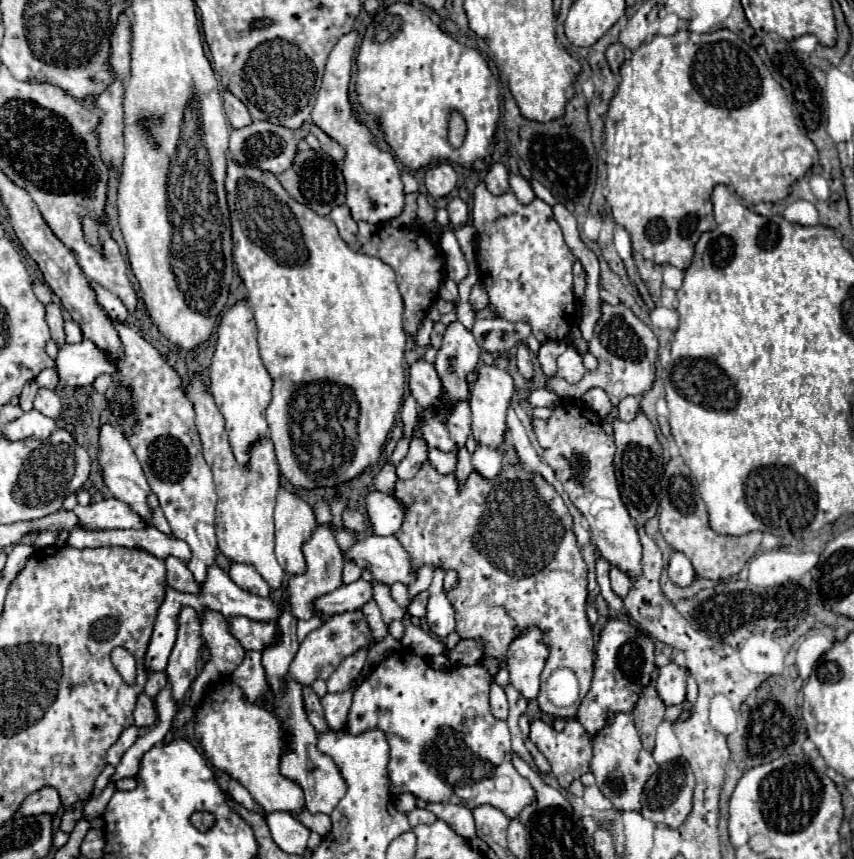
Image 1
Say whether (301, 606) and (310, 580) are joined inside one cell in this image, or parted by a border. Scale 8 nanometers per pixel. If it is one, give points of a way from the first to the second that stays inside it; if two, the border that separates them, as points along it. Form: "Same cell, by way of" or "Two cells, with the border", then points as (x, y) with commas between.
Same cell, by way of (304, 599)

